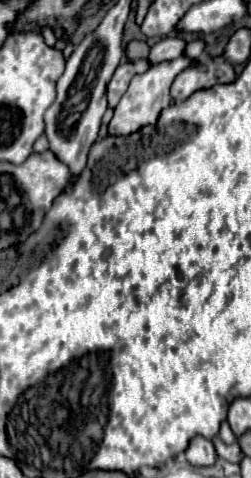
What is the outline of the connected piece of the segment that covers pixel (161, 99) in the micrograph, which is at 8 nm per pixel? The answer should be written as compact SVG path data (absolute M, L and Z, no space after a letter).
M178 57L178 59L166 61L166 63L160 63L158 67L150 67L142 75L134 75L132 81L130 81L128 91L120 99L118 107L114 109L114 117L112 117L110 125L108 125L108 135L116 135L116 137L122 135L124 137L124 135L132 135L132 133L140 131L146 125L156 125L162 109L166 109L170 105L170 101L172 101L172 97L170 97L170 85L172 85L172 81L190 63L192 61L186 59L186 57Z

